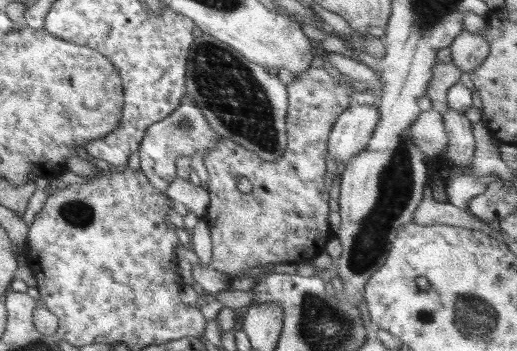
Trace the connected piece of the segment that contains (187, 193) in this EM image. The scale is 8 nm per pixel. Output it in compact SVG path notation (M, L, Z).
M175 177L165 192L174 203L183 203L198 218L206 215L210 204L210 195L207 190L197 188L195 178L182 180L179 177Z

